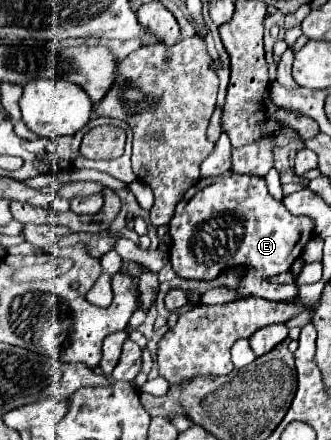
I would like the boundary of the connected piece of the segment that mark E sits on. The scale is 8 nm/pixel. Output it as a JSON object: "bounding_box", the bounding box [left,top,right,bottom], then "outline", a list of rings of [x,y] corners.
{"bounding_box":[170,171,314,301],"outline":[[[226,171],[216,177],[208,177],[192,185],[182,201],[176,207],[176,213],[170,221],[170,261],[174,271],[184,279],[216,279],[224,269],[228,267],[244,267],[246,275],[238,287],[238,297],[250,297],[260,295],[264,299],[284,299],[290,301],[298,294],[295,284],[275,284],[268,280],[270,275],[278,275],[282,271],[290,271],[290,265],[296,257],[300,257],[306,241],[310,237],[304,237],[304,229],[314,229],[312,217],[306,215],[292,215],[282,205],[282,201],[276,201],[268,189],[266,181],[260,175],[240,175]]]}

